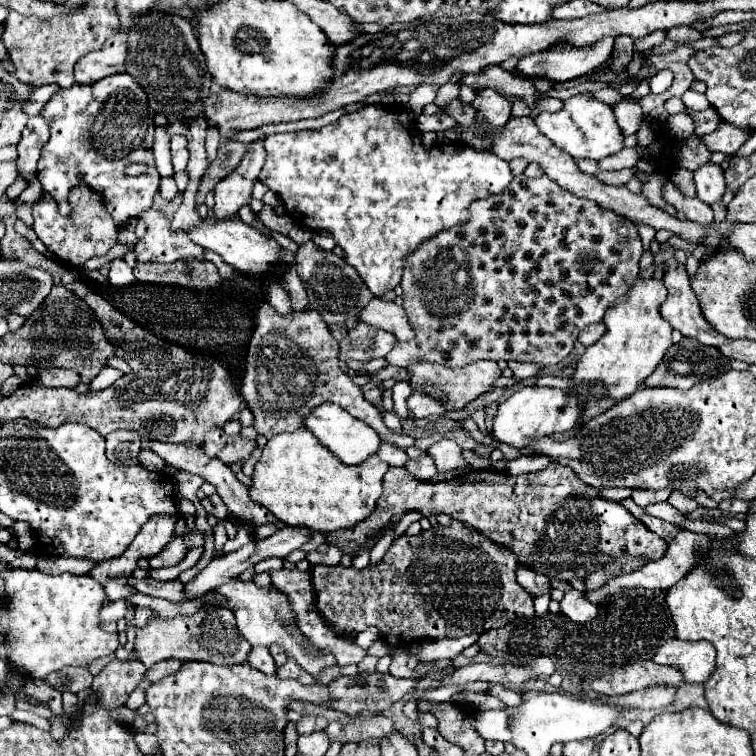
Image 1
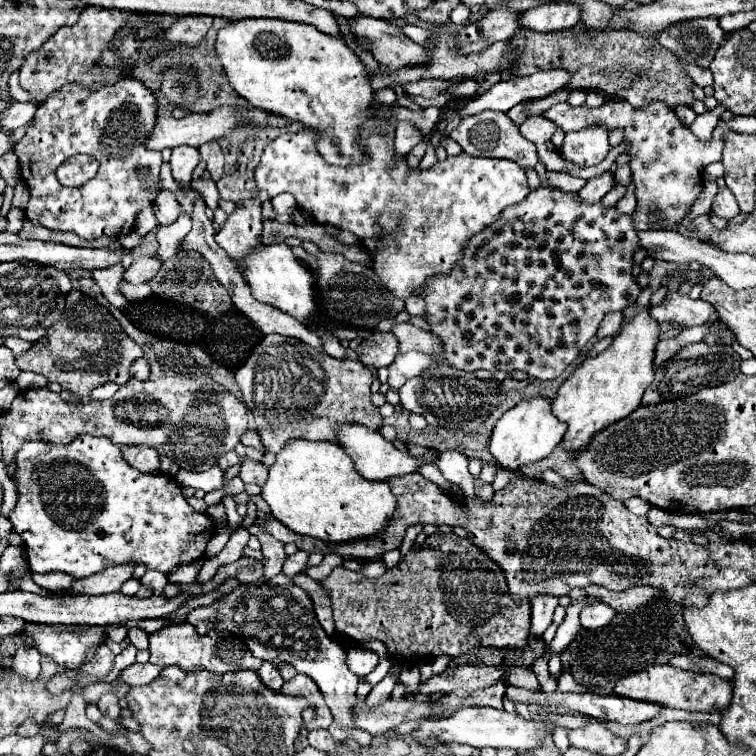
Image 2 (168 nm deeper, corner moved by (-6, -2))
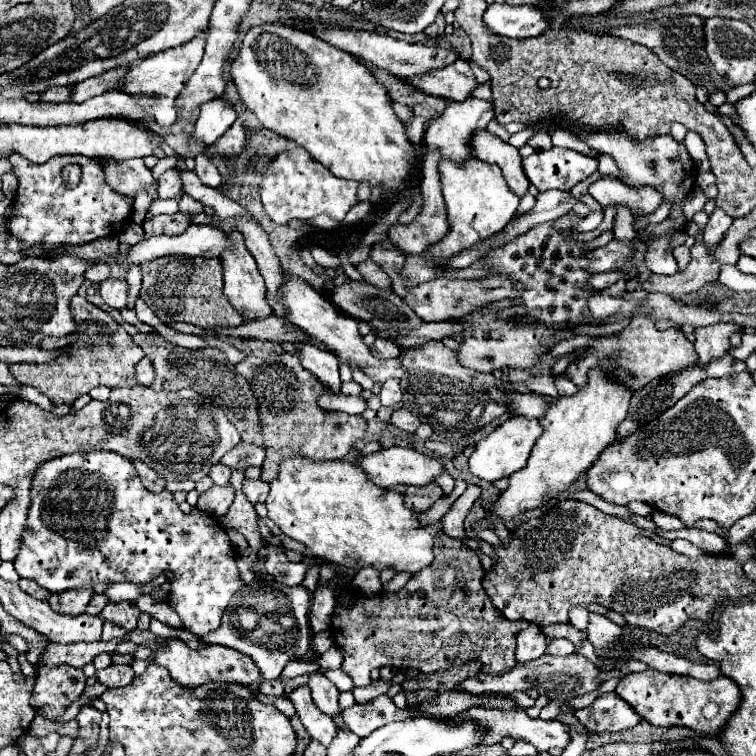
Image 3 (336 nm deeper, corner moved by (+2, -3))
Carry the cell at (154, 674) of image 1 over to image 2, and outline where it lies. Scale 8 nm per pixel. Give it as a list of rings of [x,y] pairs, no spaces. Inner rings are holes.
[[[134,663],[134,665],[130,665],[130,667],[126,667],[122,673],[120,673],[120,677],[124,677],[124,683],[128,683],[128,685],[148,685],[150,681],[154,681],[160,673],[162,673],[162,669],[164,667],[160,667],[160,665],[154,665],[154,663],[144,663],[144,665],[138,665],[138,663]]]

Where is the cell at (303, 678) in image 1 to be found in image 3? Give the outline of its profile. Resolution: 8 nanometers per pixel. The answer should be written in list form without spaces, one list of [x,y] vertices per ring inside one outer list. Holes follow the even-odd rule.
[[[302,686],[298,690],[294,690],[292,694],[288,694],[288,698],[292,700],[296,714],[300,716],[302,724],[306,726],[308,734],[318,740],[320,744],[328,746],[334,738],[336,738],[336,724],[332,722],[330,716],[326,716],[312,700],[310,696],[310,688]]]

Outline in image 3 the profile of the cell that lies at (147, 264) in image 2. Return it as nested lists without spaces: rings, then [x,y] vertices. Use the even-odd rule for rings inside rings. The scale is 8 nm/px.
[[[104,280],[100,284],[100,296],[104,298],[104,304],[122,310],[126,306],[126,294],[128,294],[128,284],[126,280]]]

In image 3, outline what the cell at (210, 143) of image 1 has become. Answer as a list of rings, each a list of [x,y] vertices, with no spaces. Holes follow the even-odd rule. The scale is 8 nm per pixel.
[[[204,152],[196,156],[196,168],[194,168],[194,172],[202,180],[202,184],[206,184],[210,188],[220,188],[222,186],[222,178],[220,178],[216,166],[212,164],[212,160]]]

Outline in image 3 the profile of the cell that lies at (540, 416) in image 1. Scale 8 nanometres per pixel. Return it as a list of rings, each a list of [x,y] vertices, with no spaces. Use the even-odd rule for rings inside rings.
[[[508,418],[504,424],[500,424],[490,436],[486,436],[472,452],[470,456],[470,472],[476,478],[482,478],[486,482],[496,482],[500,478],[510,476],[516,470],[522,470],[528,462],[530,450],[538,436],[542,434],[542,428],[538,426],[538,420],[528,418]]]

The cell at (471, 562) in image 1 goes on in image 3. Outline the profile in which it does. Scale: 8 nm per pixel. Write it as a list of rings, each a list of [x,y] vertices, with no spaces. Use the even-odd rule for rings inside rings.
[[[444,536],[436,542],[436,558],[432,566],[424,568],[416,578],[410,578],[404,590],[396,594],[374,594],[374,596],[358,596],[348,606],[336,606],[336,614],[332,618],[332,634],[334,642],[346,650],[342,670],[352,678],[354,686],[368,686],[370,672],[374,668],[392,666],[398,670],[420,670],[420,672],[436,672],[450,670],[452,666],[462,666],[466,662],[480,662],[480,672],[500,676],[500,666],[514,666],[514,650],[516,650],[516,634],[524,630],[526,622],[508,622],[494,606],[488,602],[488,594],[482,588],[484,570],[476,552],[466,548],[460,540]]]

